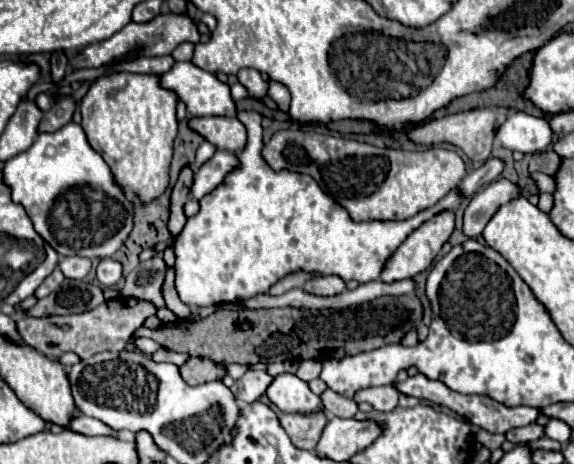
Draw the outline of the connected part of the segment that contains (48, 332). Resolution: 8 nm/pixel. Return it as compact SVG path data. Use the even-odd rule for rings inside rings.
M117 298L103 302L95 310L69 316L47 316L47 318L17 318L17 332L25 344L45 352L49 358L59 358L65 352L75 352L83 360L99 352L119 352L135 330L143 326L149 316L155 316L157 308L151 302L137 298Z

